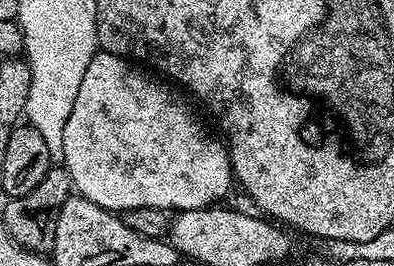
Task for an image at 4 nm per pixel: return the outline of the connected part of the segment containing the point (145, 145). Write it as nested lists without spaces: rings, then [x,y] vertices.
[[[99,50],[92,61],[88,61],[76,105],[72,105],[68,125],[64,125],[64,149],[60,156],[70,174],[73,190],[104,210],[115,213],[141,207],[158,207],[162,211],[177,213],[225,200],[222,198],[229,193],[234,179],[225,142],[205,135],[201,121],[190,112],[189,105],[177,99],[165,87],[165,82],[157,83],[137,69],[142,70],[123,56],[104,50]]]

